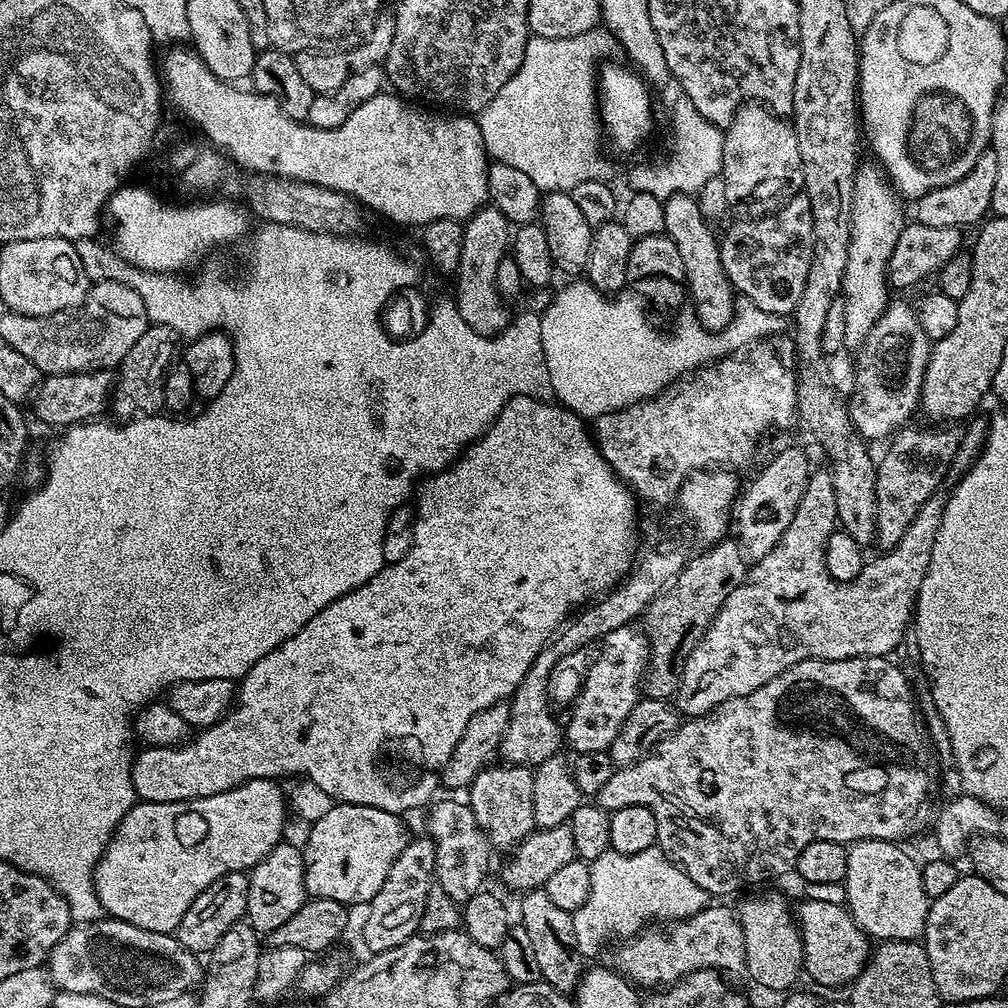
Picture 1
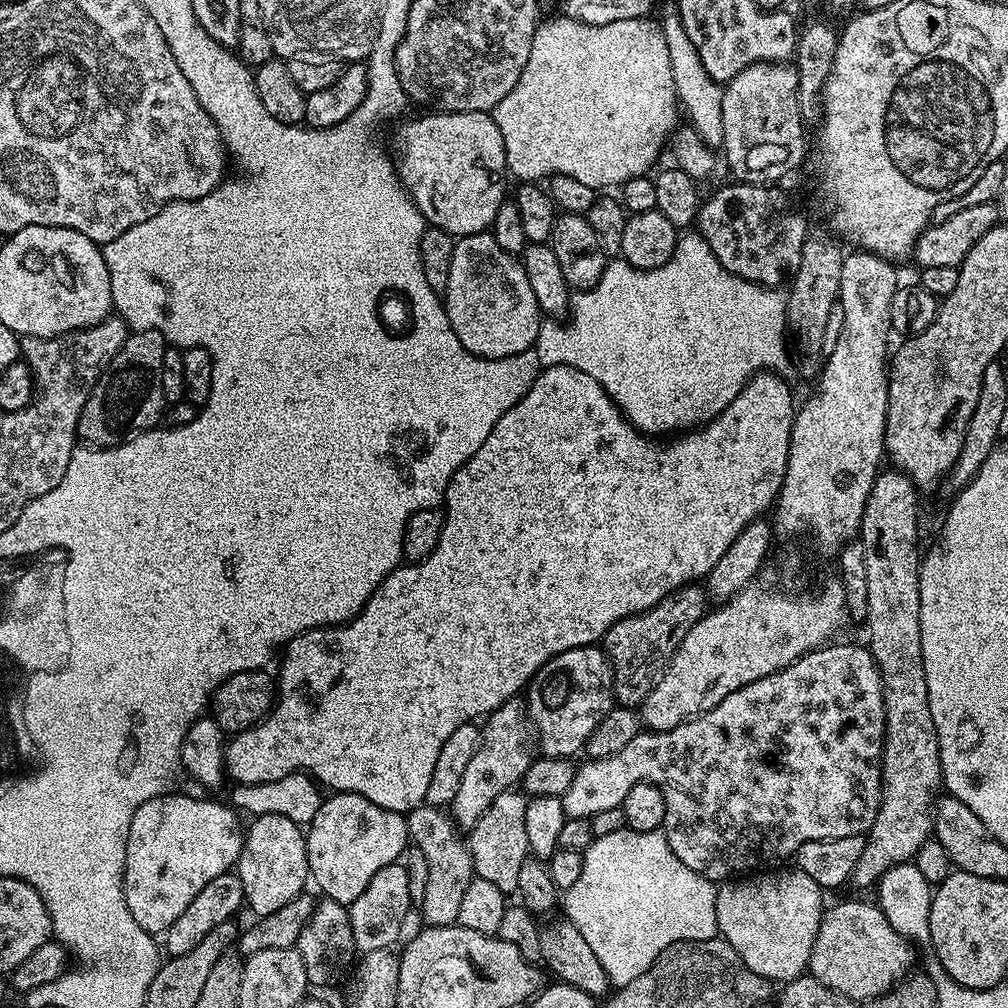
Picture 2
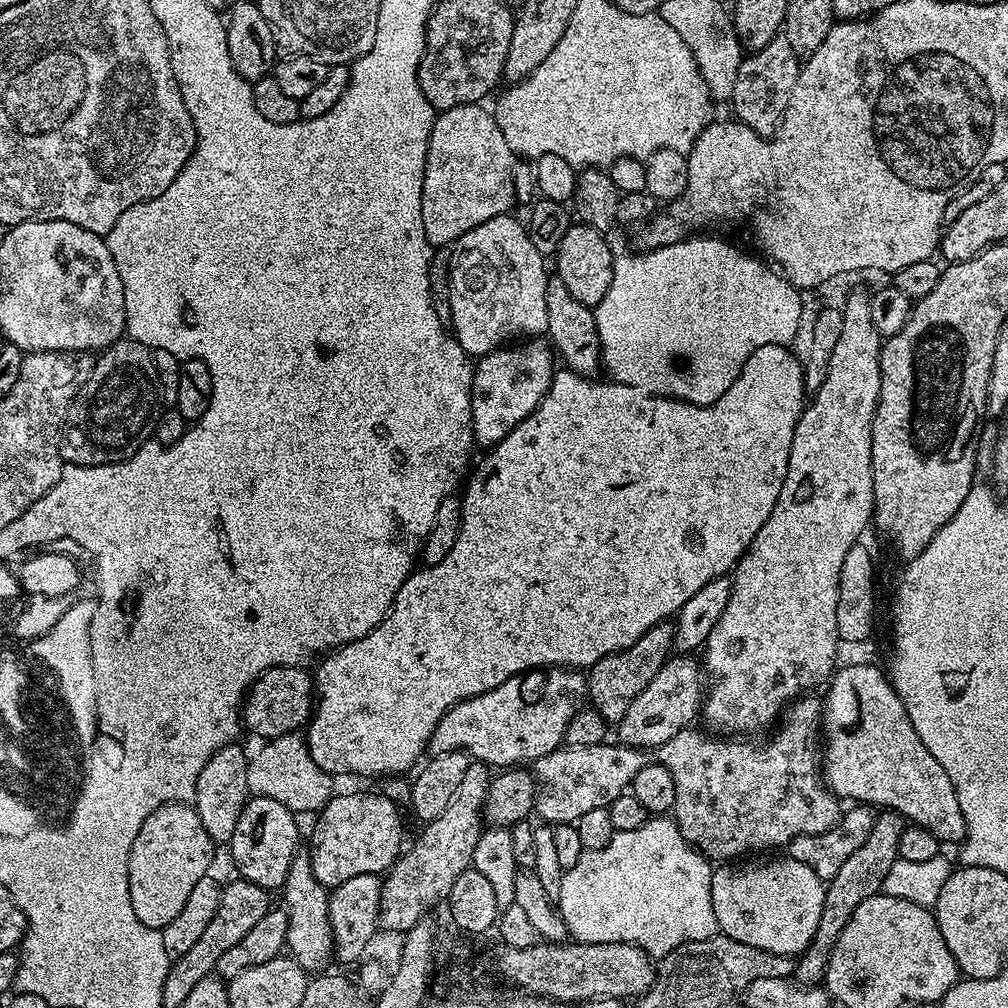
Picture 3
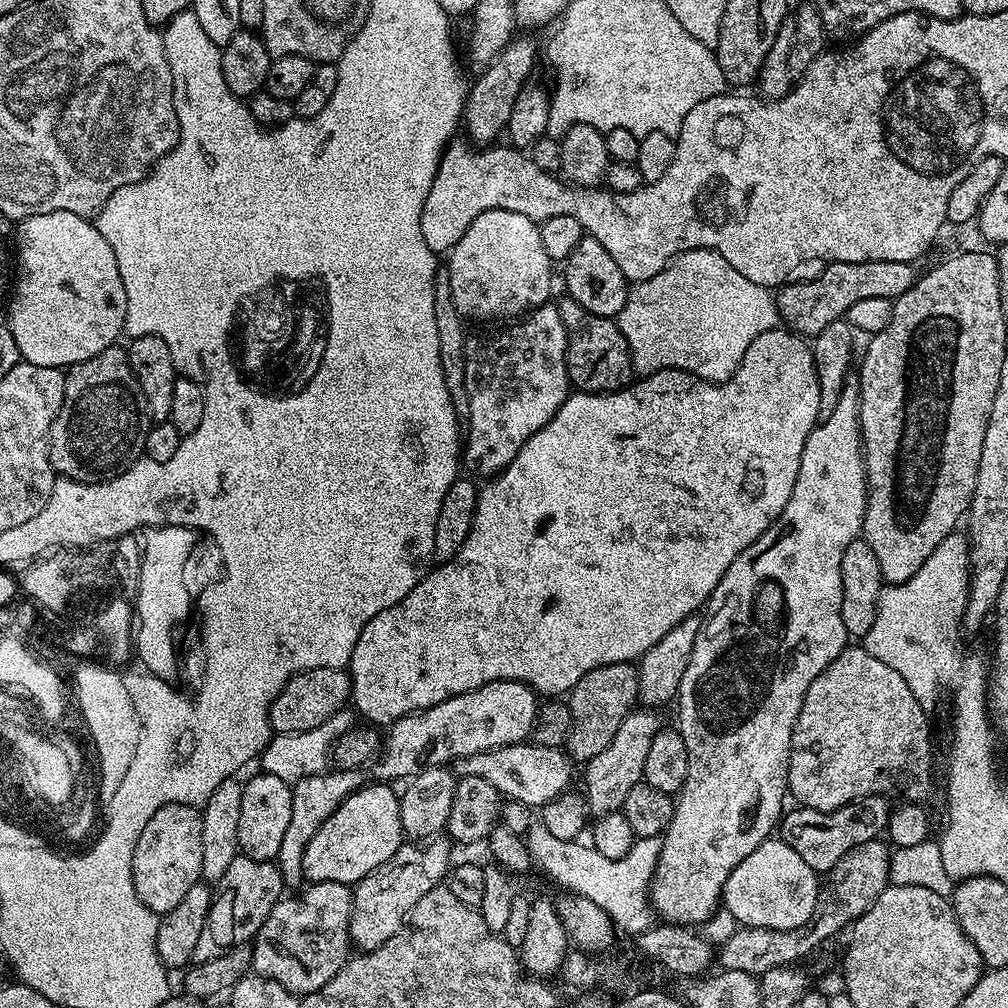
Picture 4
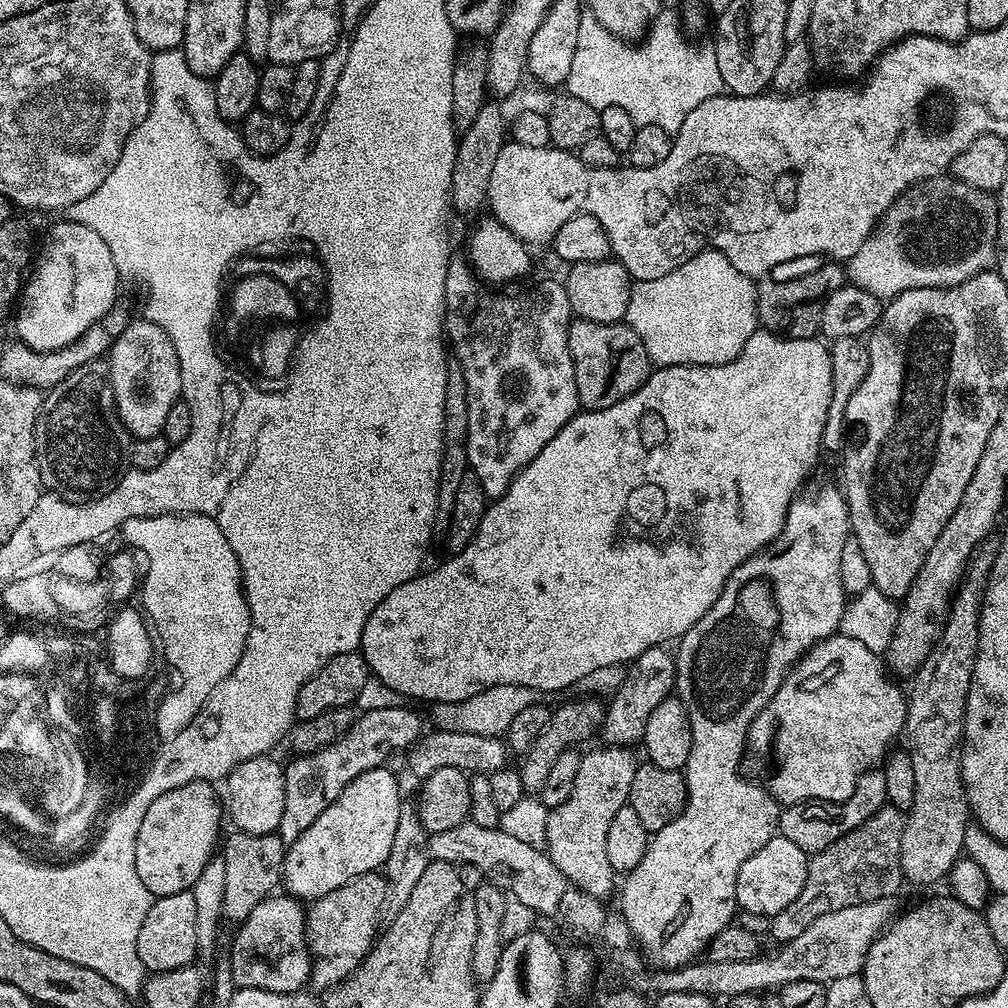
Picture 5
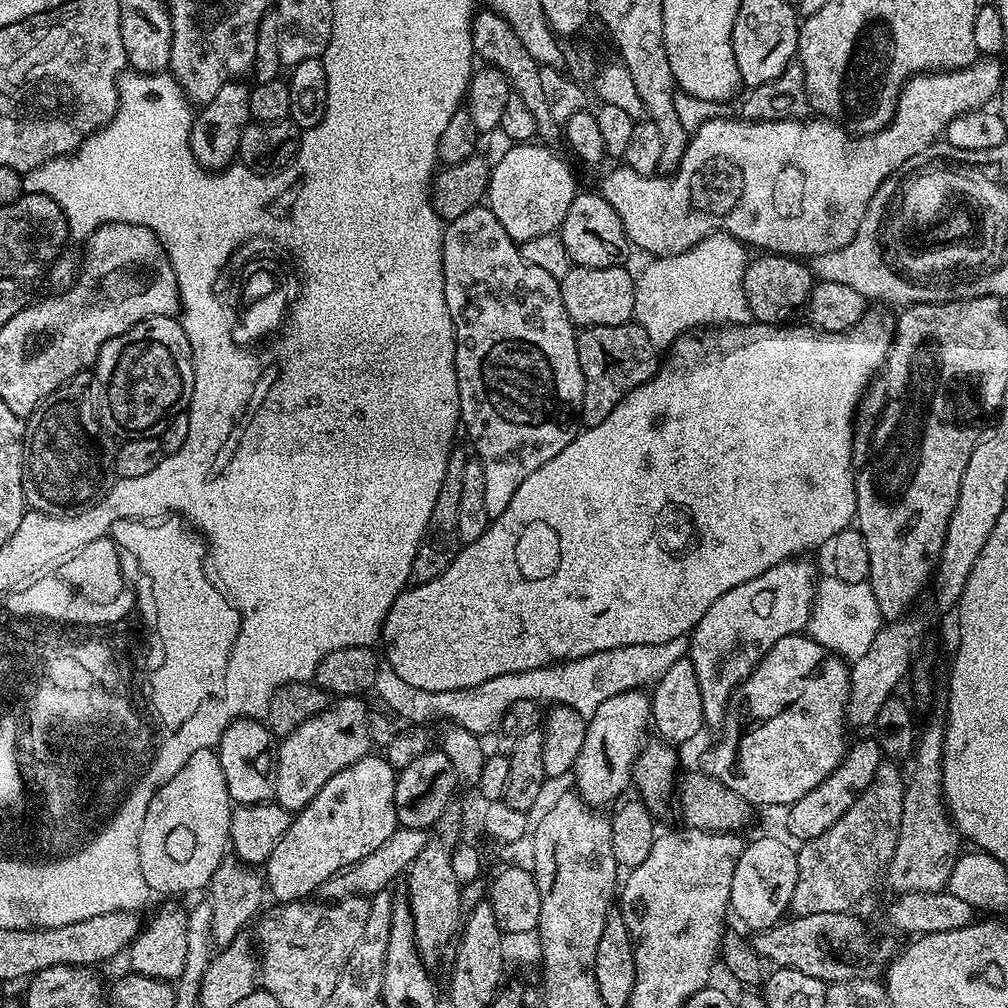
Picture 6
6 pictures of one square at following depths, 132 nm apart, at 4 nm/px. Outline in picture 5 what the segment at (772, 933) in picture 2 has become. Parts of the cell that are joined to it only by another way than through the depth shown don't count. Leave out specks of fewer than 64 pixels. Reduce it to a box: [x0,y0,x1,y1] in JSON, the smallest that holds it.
[736,834,809,918]

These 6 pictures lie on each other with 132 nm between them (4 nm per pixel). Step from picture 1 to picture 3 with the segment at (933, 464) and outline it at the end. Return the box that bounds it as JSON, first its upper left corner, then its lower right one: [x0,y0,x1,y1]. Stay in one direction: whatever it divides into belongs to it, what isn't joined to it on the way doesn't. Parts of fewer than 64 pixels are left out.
[794,810,906,984]

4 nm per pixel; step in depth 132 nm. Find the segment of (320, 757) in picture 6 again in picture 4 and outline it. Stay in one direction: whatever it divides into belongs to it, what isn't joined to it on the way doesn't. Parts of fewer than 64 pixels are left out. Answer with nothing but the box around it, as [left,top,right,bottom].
[274,680,538,889]

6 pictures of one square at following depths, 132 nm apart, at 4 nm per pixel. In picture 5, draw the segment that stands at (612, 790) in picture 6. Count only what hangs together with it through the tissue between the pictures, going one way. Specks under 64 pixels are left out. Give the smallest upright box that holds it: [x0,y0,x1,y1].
[603,647,676,746]

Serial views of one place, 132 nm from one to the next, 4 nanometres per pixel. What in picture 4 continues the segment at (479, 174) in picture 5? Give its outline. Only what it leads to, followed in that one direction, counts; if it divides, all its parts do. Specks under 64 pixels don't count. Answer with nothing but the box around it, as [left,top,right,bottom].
[462,35,536,146]

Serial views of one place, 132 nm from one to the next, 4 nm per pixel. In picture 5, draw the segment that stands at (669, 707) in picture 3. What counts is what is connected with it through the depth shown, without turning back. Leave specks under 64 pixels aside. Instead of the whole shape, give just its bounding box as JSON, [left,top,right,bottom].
[546,746,637,901]

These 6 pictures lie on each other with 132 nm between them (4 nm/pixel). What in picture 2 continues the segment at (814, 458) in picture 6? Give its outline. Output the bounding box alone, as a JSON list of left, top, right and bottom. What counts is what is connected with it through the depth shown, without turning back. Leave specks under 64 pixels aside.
[227,366,794,814]

